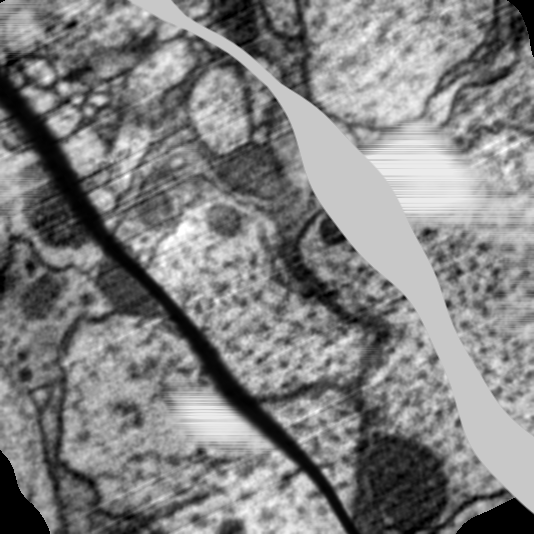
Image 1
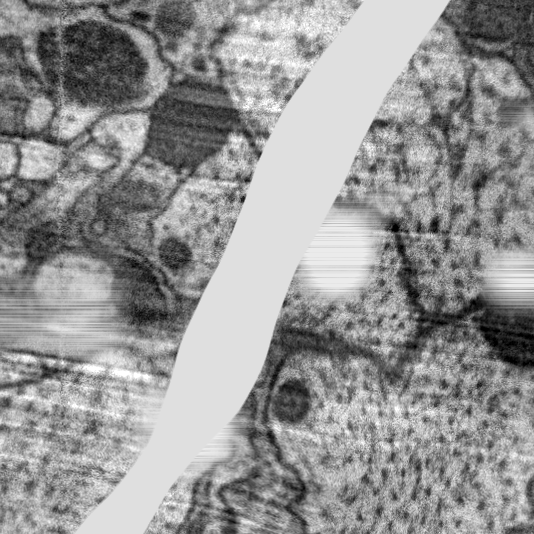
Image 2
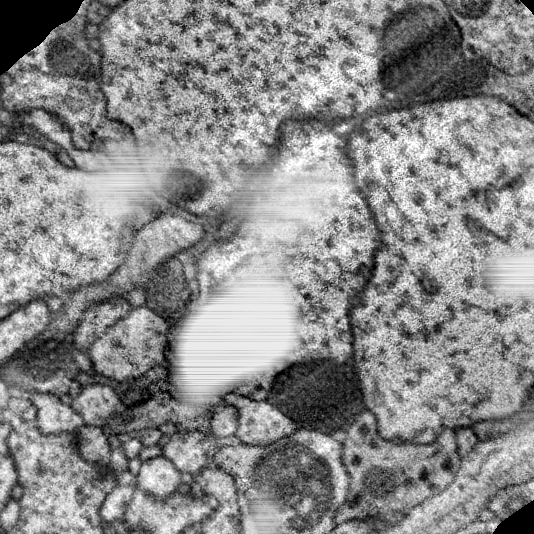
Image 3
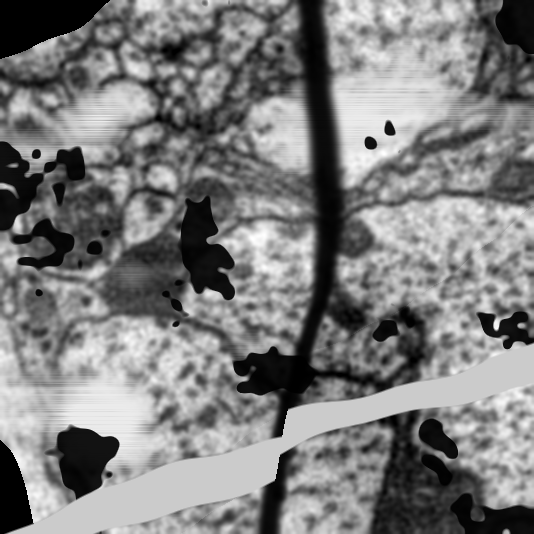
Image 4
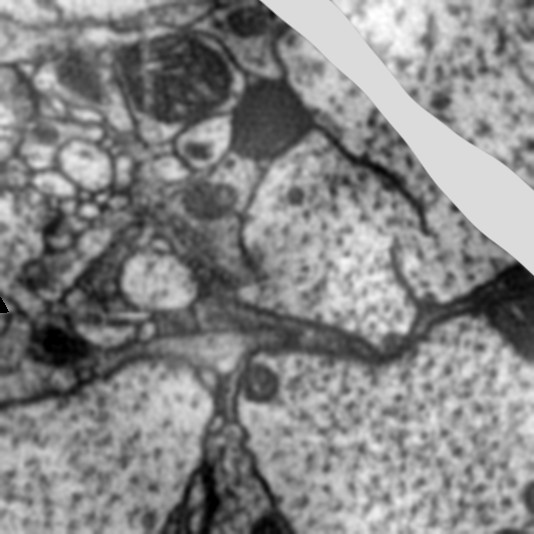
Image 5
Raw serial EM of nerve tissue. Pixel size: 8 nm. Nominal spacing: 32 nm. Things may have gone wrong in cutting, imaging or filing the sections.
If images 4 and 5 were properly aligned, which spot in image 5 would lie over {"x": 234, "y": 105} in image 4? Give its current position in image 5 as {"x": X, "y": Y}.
{"x": 120, "y": 251}

